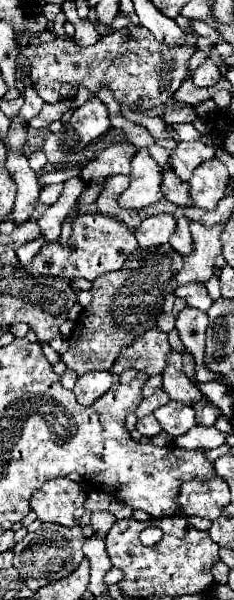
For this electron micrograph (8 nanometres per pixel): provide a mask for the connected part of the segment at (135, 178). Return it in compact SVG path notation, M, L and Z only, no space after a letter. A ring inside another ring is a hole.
M141 149L133 157L131 165L131 185L119 195L119 205L123 209L143 209L161 201L165 197L161 193L161 167L155 163L149 151Z

